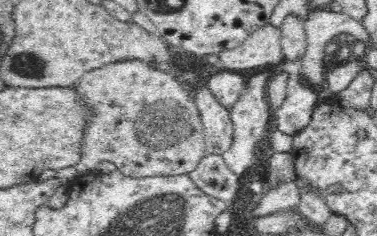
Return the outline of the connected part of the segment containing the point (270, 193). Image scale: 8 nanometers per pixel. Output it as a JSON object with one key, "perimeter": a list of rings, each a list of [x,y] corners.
{"perimeter":[[[295,180],[281,181],[273,188],[267,188],[259,204],[254,208],[253,220],[273,213],[283,212],[287,208],[295,208],[299,203],[300,191]]]}

